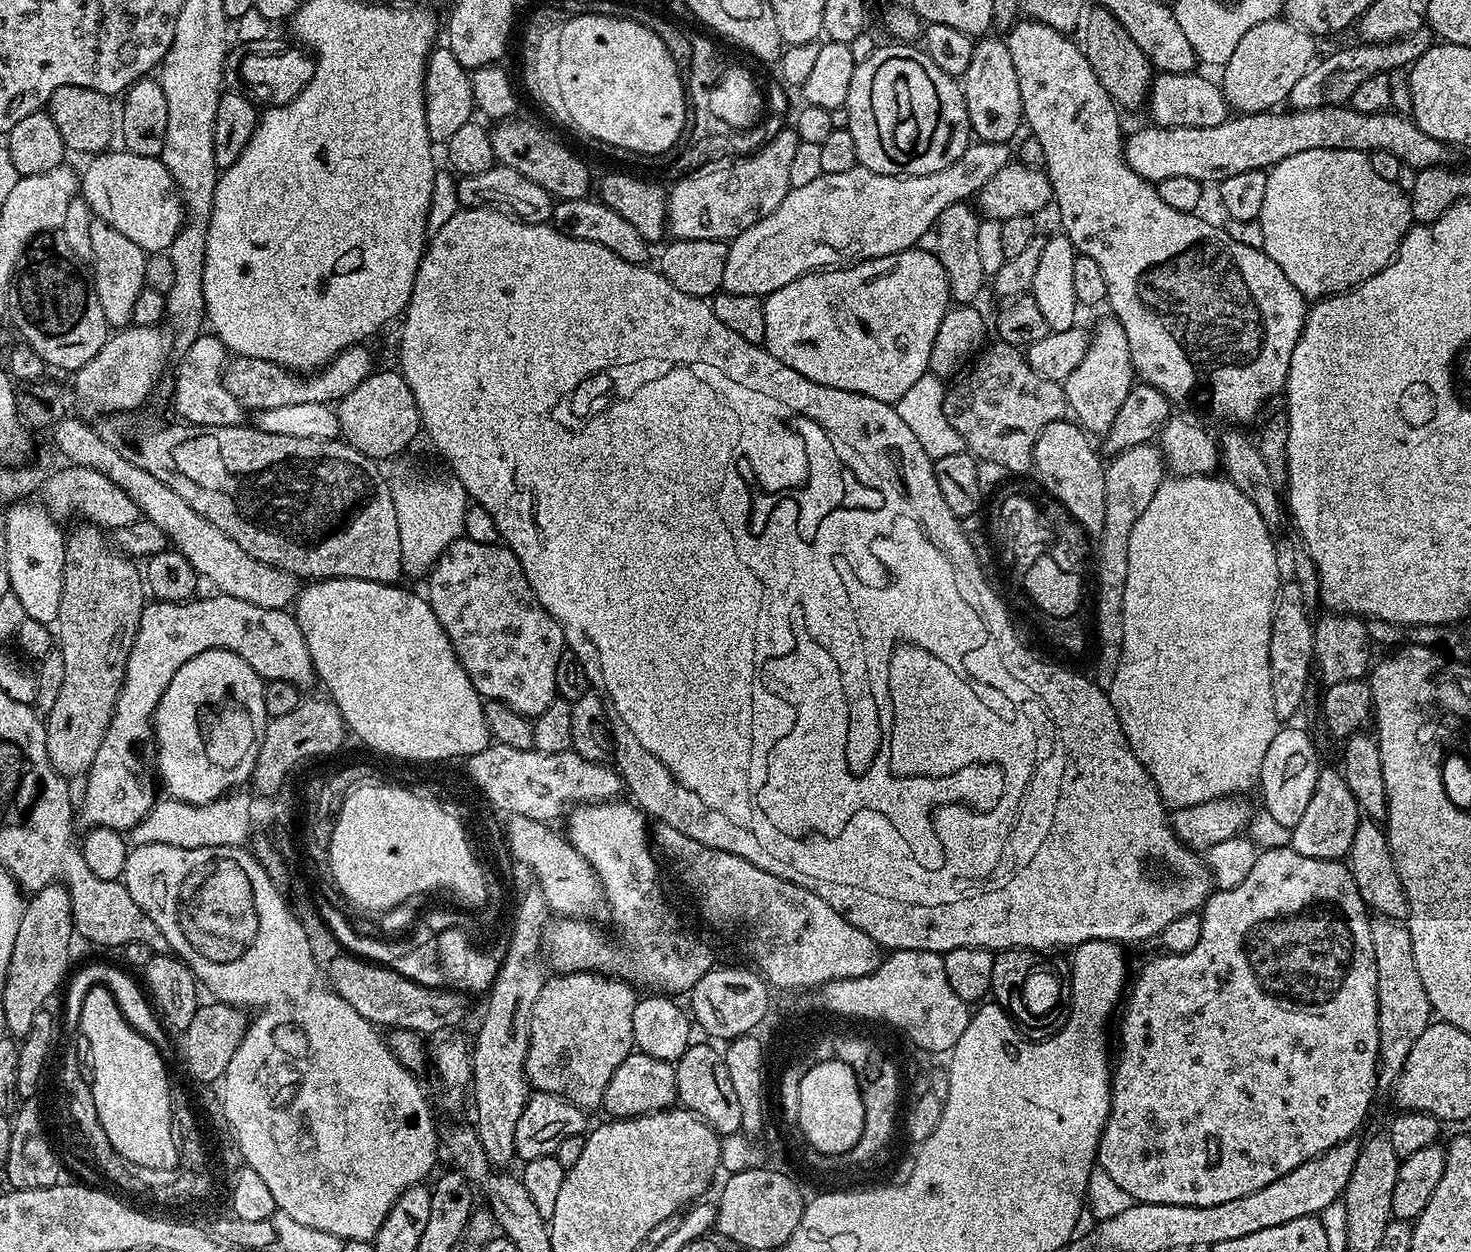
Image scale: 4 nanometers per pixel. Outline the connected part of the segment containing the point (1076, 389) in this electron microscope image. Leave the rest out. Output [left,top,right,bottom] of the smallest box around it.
[1062,314,1134,434]

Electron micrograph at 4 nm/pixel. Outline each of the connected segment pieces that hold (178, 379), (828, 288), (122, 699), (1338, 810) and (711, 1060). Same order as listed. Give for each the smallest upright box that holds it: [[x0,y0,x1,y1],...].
[[170,334,246,426],[763,246,950,405],[78,594,317,830],[1290,766,1361,861],[675,1042,742,1138]]

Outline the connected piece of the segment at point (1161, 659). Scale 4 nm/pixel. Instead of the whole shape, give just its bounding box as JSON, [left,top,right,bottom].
[1106,474,1282,808]

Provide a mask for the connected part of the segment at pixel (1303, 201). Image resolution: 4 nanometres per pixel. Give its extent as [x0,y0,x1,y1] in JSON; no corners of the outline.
[1259,148,1414,302]

